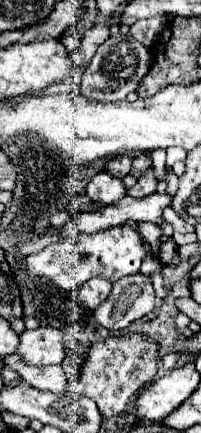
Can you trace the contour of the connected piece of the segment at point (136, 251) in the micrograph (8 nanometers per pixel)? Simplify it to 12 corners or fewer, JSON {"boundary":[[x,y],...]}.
{"boundary":[[129,225],[25,257],[31,275],[77,291],[139,273],[145,239]]}

